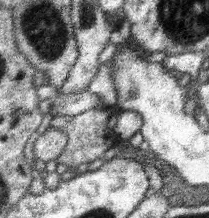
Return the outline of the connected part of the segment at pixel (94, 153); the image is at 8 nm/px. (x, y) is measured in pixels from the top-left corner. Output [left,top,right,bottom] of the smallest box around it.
[38,107,119,168]

